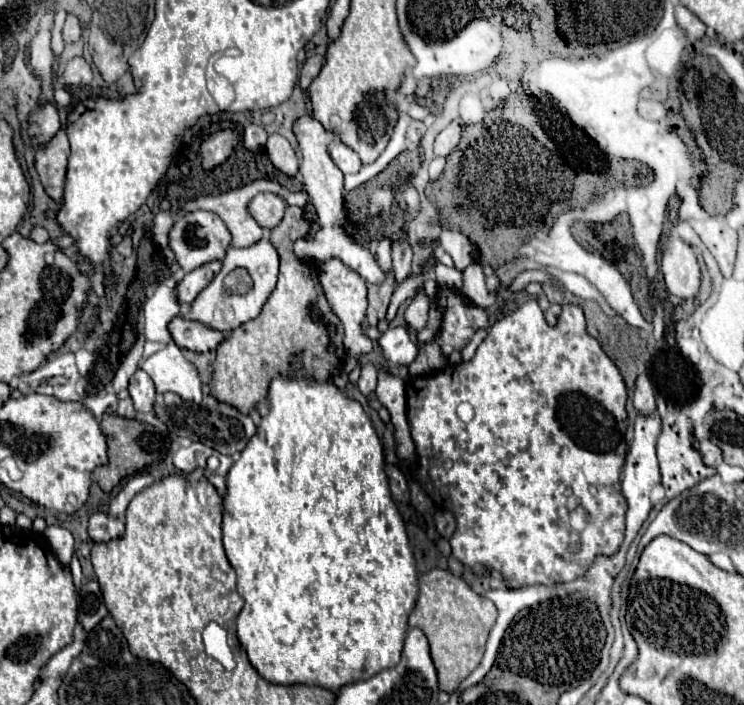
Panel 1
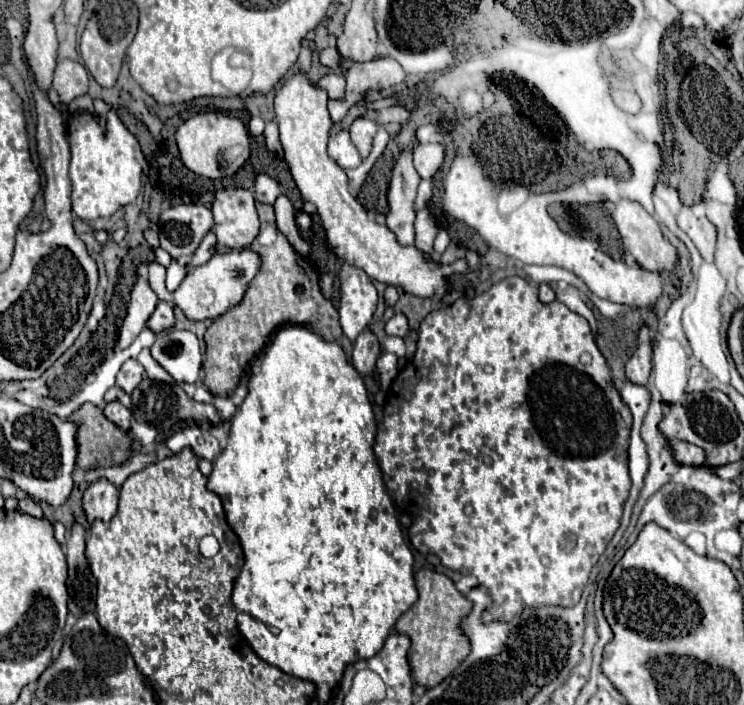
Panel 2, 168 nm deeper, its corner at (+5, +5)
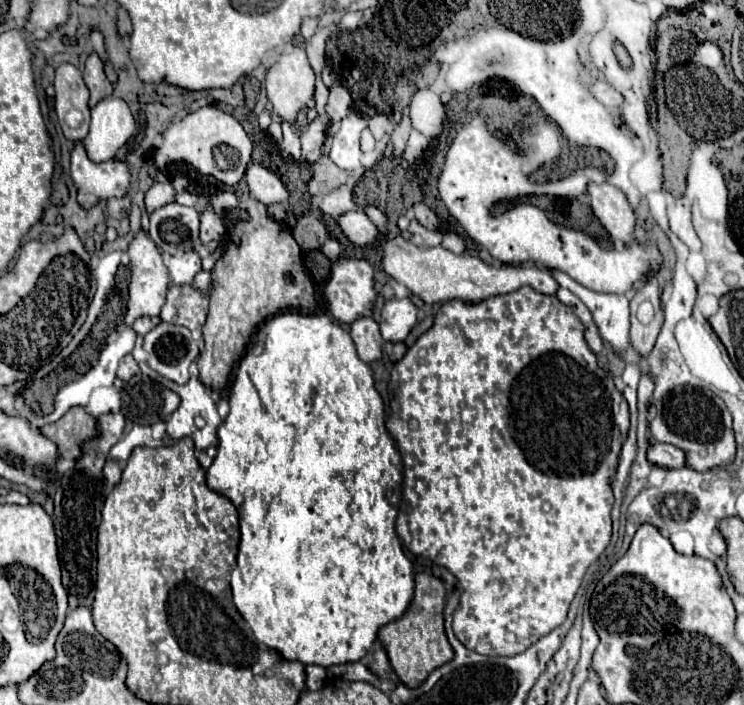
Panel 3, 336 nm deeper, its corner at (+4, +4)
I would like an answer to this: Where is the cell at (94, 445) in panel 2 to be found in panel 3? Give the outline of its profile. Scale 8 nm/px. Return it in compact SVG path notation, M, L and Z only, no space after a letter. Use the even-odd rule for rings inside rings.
M71 407L59 421L43 425L39 431L57 445L59 457L77 459L81 455L81 443L97 435L97 421L85 407Z

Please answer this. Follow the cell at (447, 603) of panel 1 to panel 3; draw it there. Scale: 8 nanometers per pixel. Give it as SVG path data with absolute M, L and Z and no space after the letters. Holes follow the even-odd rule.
M417 573L415 595L409 609L397 621L383 625L377 633L377 639L381 641L393 671L407 687L419 687L433 669L453 659L453 649L445 639L445 629L443 629L443 605L445 605L443 583L433 575Z

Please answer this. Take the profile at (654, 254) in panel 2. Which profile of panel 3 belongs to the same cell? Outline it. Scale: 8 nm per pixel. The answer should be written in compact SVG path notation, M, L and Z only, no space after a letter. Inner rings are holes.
M589 183L587 195L591 199L593 215L601 221L611 237L623 243L635 241L635 213L621 189L613 187L611 183Z

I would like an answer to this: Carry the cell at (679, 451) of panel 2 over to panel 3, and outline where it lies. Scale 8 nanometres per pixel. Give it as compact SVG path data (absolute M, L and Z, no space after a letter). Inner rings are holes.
M651 443L647 449L647 461L663 469L677 469L685 467L685 453L667 443Z

